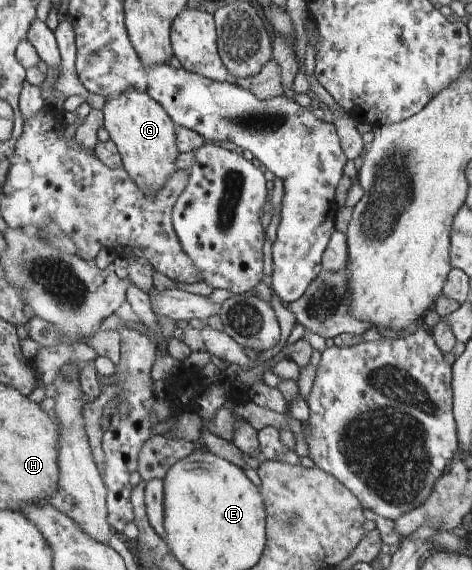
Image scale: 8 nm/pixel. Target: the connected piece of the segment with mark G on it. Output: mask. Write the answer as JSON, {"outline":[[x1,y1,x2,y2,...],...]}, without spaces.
{"outline":[[127,88,119,96,111,96,102,112,105,130,121,154,122,167,135,184,153,198,163,184,178,172,175,166,179,157,178,146,175,146,175,124,157,100,135,88]]}

